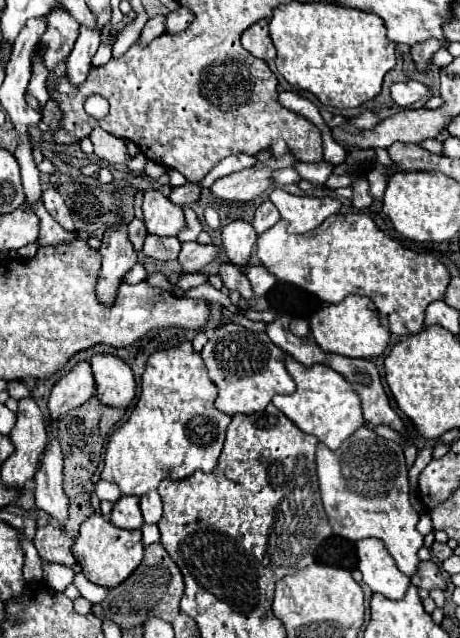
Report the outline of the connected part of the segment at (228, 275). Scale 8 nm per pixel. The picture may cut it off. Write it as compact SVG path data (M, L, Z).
M229 263L229 265L223 265L223 267L219 269L219 275L221 275L225 287L227 287L229 291L237 291L237 293L241 295L241 299L245 299L247 303L255 297L249 279L247 279L241 271L237 271L235 265L231 265L231 263Z

